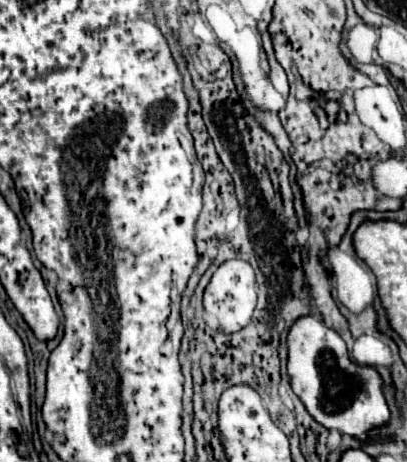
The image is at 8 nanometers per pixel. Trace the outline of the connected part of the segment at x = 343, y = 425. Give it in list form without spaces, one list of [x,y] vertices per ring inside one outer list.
[[[305,315],[293,321],[287,333],[287,373],[291,389],[303,401],[309,415],[327,429],[365,439],[373,427],[389,421],[383,383],[375,369],[361,367],[349,359],[345,341],[317,317]]]

